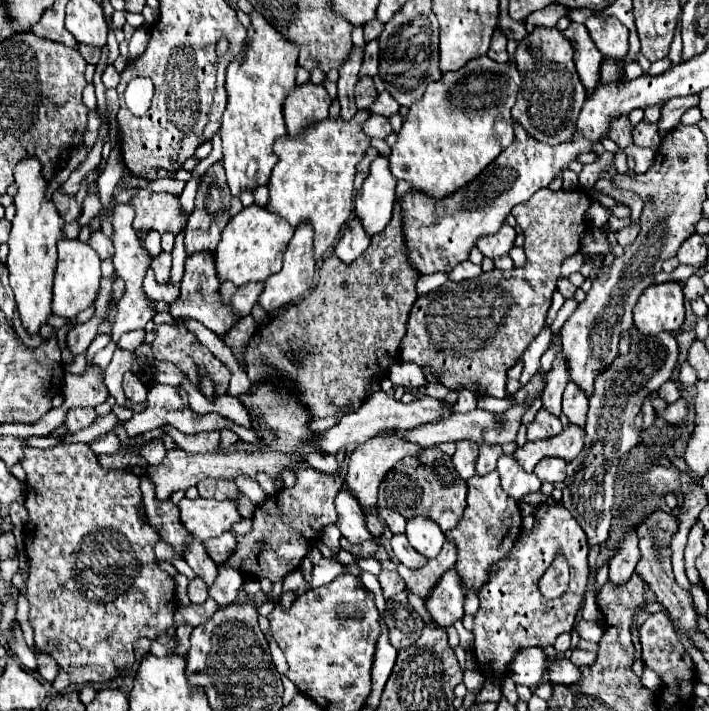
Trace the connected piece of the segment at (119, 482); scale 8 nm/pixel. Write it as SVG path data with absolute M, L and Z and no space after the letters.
M72 443L72 445L58 445L50 449L26 449L26 459L22 459L22 467L26 471L26 511L28 511L28 523L24 527L26 537L26 555L30 559L30 575L26 579L26 599L30 601L30 623L34 627L34 647L40 653L50 655L56 665L60 667L60 673L54 681L54 689L58 693L64 693L72 685L88 685L88 683L106 683L110 679L120 677L120 671L126 671L134 665L134 643L140 637L148 639L158 639L160 633L166 633L172 637L178 645L176 639L176 623L174 623L174 581L168 573L164 573L156 563L154 563L154 551L152 545L160 539L158 533L150 523L146 523L138 515L138 507L142 503L142 493L140 493L140 479L134 473L128 473L124 469L104 469L100 467L98 459L94 453L90 453L90 447L86 443Z

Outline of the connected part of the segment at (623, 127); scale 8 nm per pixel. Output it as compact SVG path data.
M622 115L622 119L614 119L614 127L610 127L608 137L616 141L620 149L626 149L632 143L632 125L628 115Z

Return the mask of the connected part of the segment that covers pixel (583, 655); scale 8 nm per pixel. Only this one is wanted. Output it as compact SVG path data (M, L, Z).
M574 649L574 651L572 651L572 655L570 655L570 659L572 659L572 663L574 663L576 667L582 667L582 665L590 665L590 663L594 663L596 653L594 653L594 651Z

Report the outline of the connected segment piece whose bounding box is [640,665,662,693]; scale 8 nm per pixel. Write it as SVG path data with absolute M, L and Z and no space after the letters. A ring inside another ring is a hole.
M644 665L644 675L642 675L640 681L642 681L642 685L648 687L652 693L658 693L658 691L662 689L662 679L660 679L660 675L654 673L654 671L650 671L646 665Z

